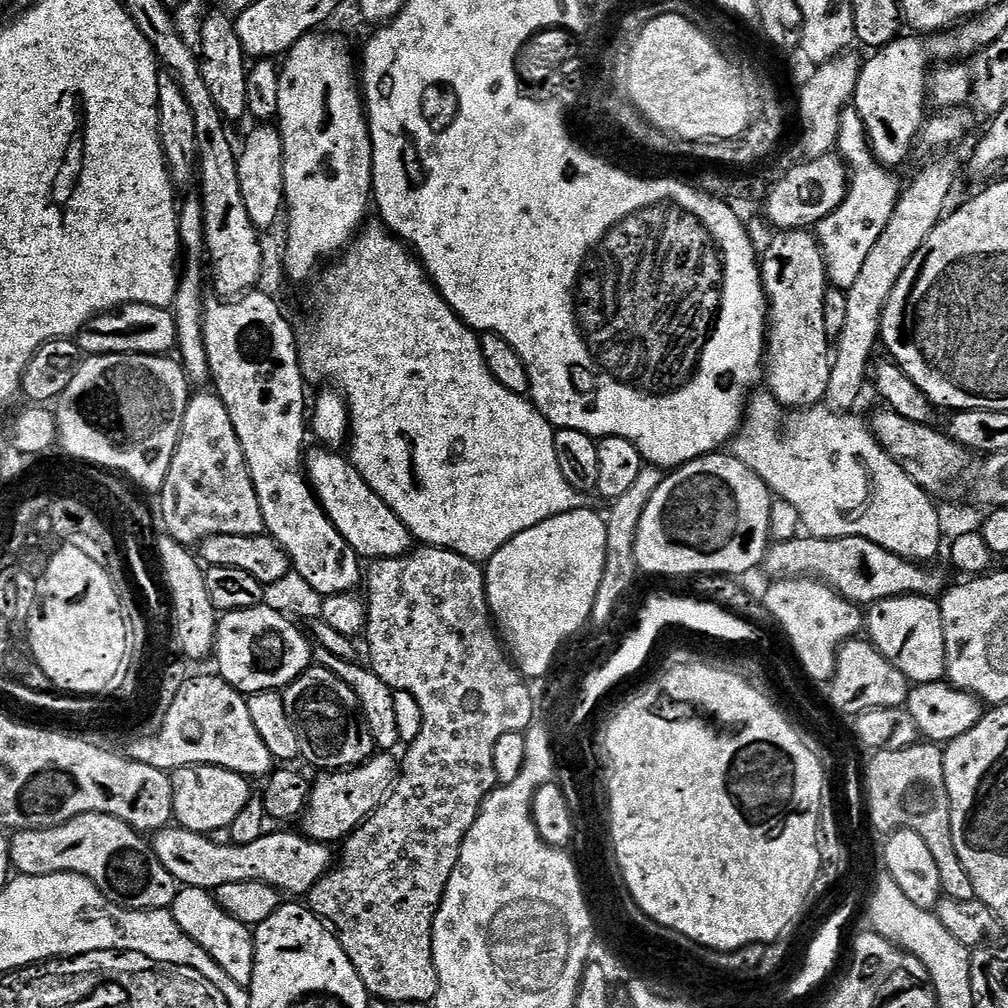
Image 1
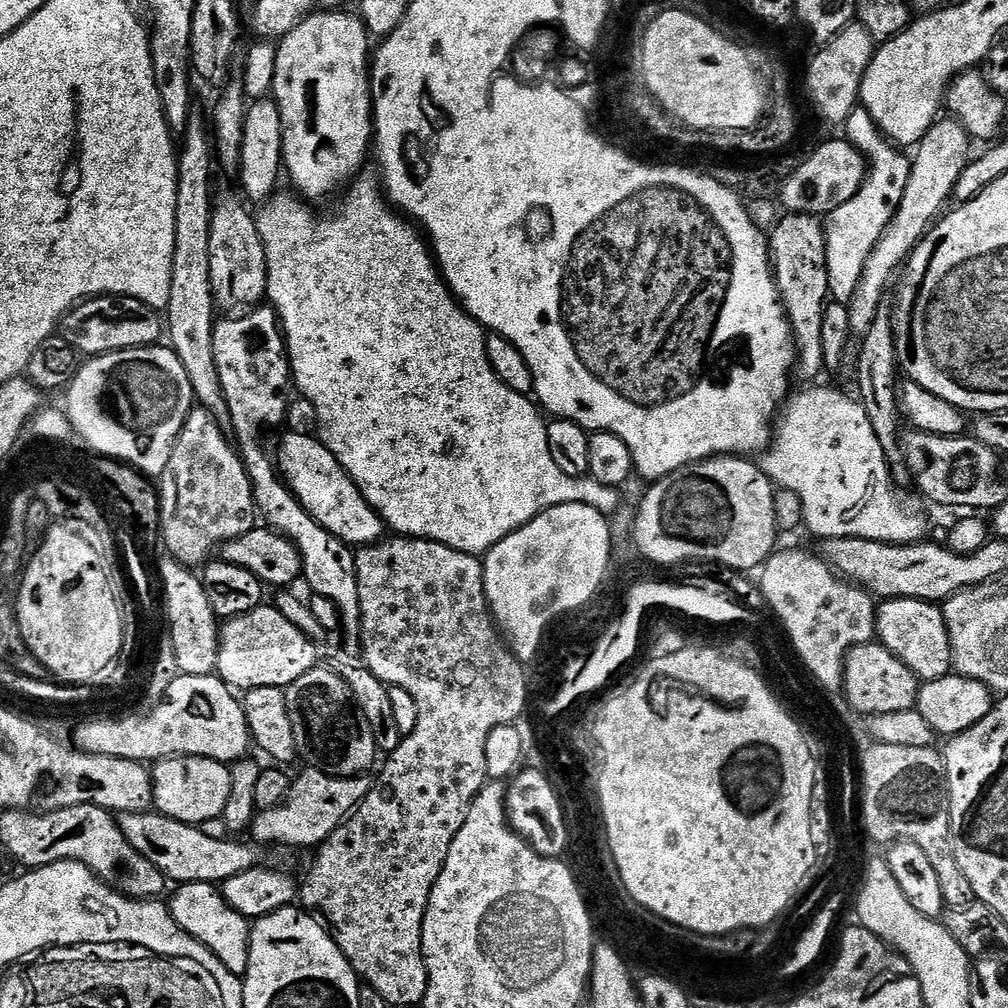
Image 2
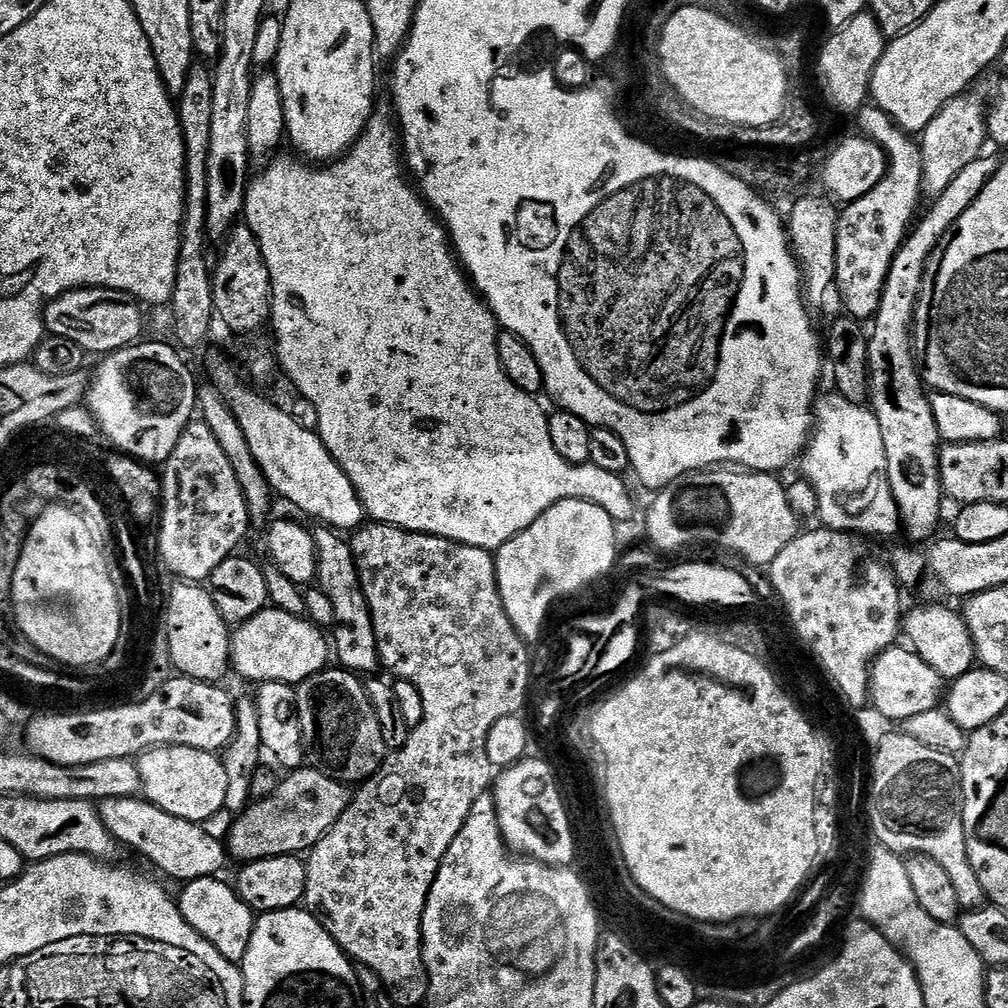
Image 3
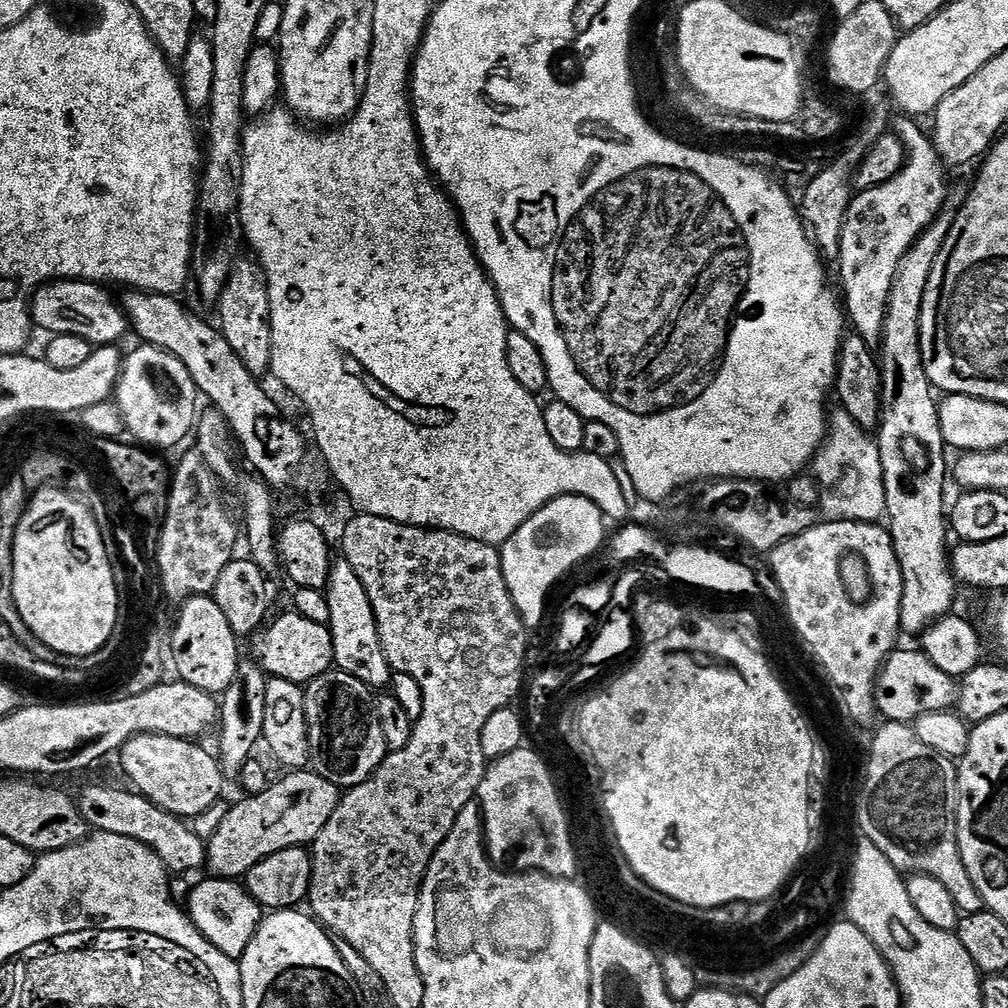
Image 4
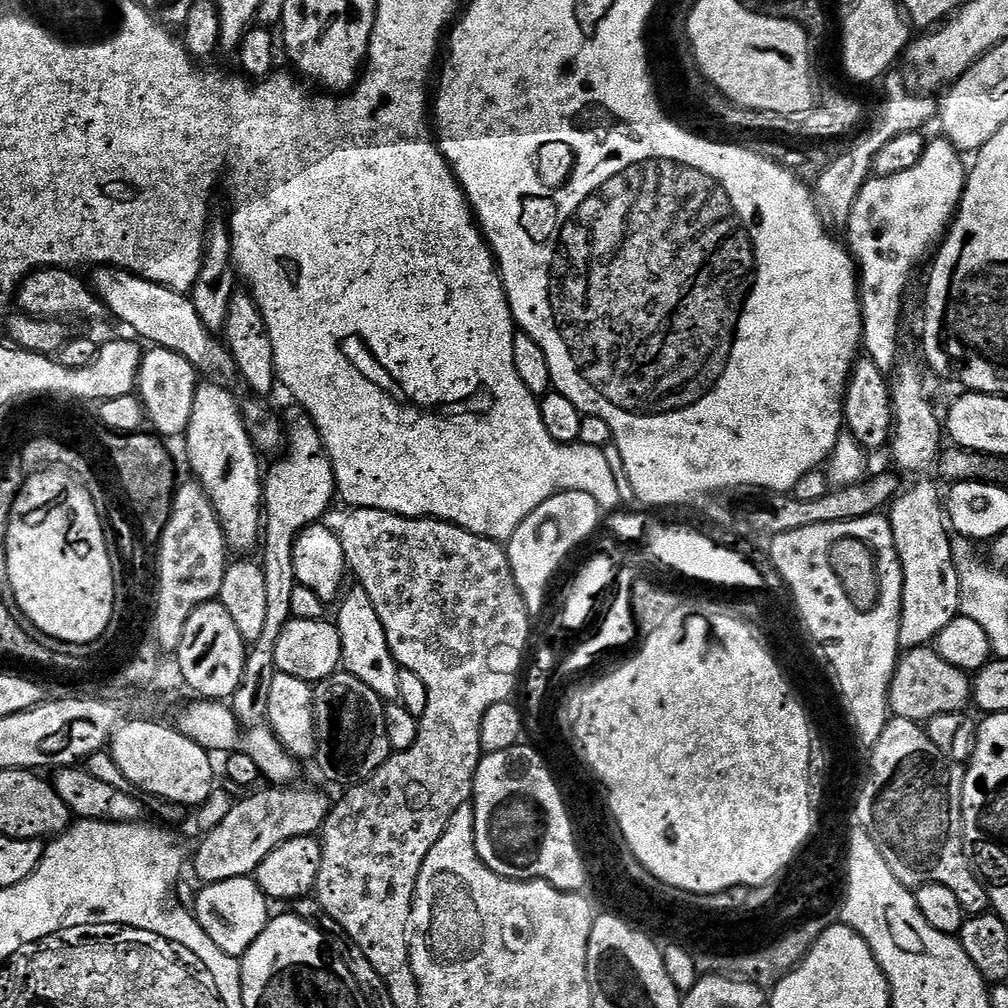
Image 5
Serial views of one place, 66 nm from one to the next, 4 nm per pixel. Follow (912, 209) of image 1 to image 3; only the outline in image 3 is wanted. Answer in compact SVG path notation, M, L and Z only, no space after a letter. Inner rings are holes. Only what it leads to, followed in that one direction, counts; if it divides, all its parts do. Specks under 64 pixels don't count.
M972 94L958 96L951 100L924 127L922 139L919 141L920 157L924 159L923 195L935 198L950 186L954 179L970 162L974 162L985 151L984 144L988 140L988 125L986 123L986 108L972 97Z

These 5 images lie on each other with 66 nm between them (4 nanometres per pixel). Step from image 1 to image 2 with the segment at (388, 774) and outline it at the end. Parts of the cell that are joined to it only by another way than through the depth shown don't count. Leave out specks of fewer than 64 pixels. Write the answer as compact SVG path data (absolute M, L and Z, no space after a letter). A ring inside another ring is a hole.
M308 768L300 777L291 781L288 796L283 804L273 808L265 808L255 813L250 825L250 835L257 845L281 844L284 848L315 849L323 844L338 826L344 823L356 811L371 790L373 781L367 775L331 776L319 772L316 768Z

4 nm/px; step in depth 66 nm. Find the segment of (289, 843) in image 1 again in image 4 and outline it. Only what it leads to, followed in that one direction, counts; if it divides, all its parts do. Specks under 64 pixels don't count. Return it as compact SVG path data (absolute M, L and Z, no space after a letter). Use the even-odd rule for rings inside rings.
M88 784L81 790L80 796L78 795L80 813L88 823L89 829L106 834L122 834L122 838L134 838L138 842L150 846L150 850L154 850L154 854L158 854L158 858L162 858L169 873L192 872L195 868L203 869L206 864L205 837L202 838L194 829L187 828L184 825L187 823L173 812L167 812L165 808L159 808L157 804L152 803L139 792L125 788L111 788L108 784Z

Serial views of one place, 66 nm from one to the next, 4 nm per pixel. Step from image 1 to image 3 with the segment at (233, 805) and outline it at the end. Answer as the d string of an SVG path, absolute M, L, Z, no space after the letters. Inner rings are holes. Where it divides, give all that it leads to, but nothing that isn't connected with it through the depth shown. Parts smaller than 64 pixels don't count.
M163 744L161 748L148 748L135 757L143 795L151 804L157 804L174 818L186 818L203 825L204 820L225 811L227 778L221 757L215 752L203 752L190 746Z

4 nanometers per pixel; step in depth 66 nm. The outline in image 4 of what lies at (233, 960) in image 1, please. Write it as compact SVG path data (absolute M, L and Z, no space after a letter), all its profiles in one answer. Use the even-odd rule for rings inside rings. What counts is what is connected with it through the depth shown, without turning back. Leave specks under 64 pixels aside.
M219 878L207 879L189 894L186 915L210 943L218 946L218 950L222 950L222 954L226 954L231 960L239 961L246 946L250 946L254 934L260 928L262 919L260 903L248 893L243 883Z

